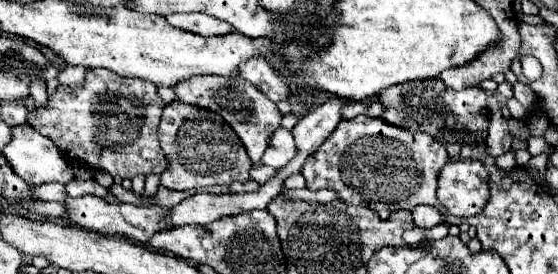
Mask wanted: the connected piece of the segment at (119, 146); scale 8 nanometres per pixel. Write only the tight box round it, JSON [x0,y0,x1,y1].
[29,69,167,179]

